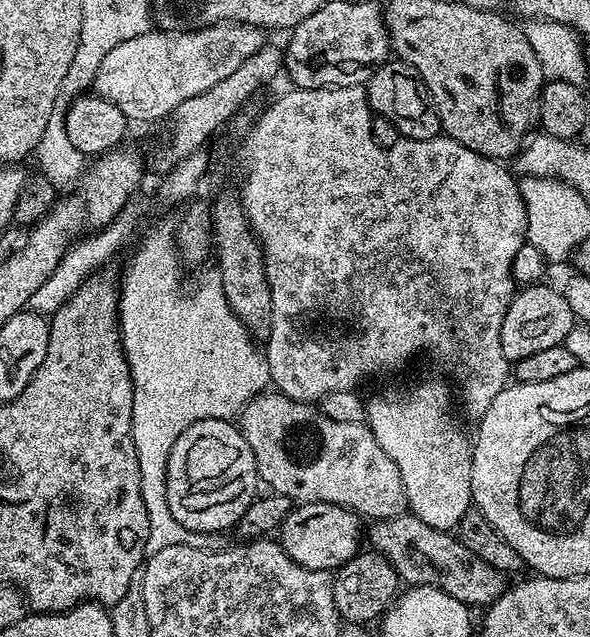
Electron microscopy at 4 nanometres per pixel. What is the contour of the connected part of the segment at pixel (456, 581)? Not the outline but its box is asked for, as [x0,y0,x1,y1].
[367,513,507,608]

